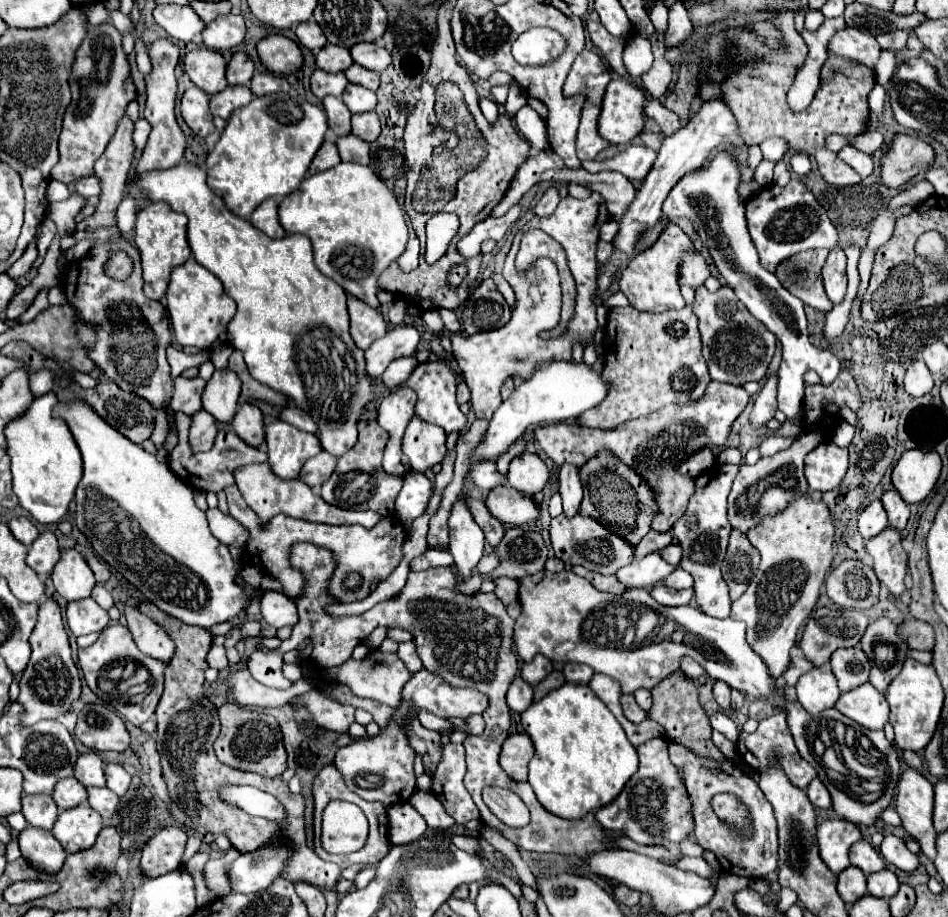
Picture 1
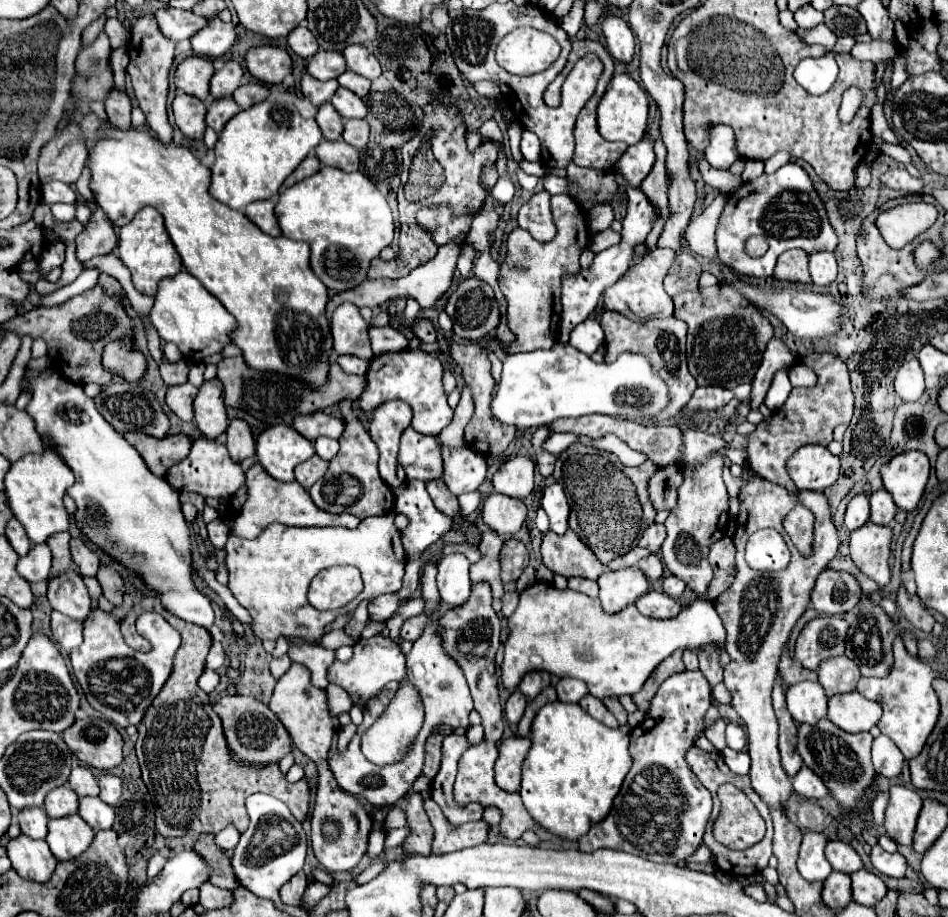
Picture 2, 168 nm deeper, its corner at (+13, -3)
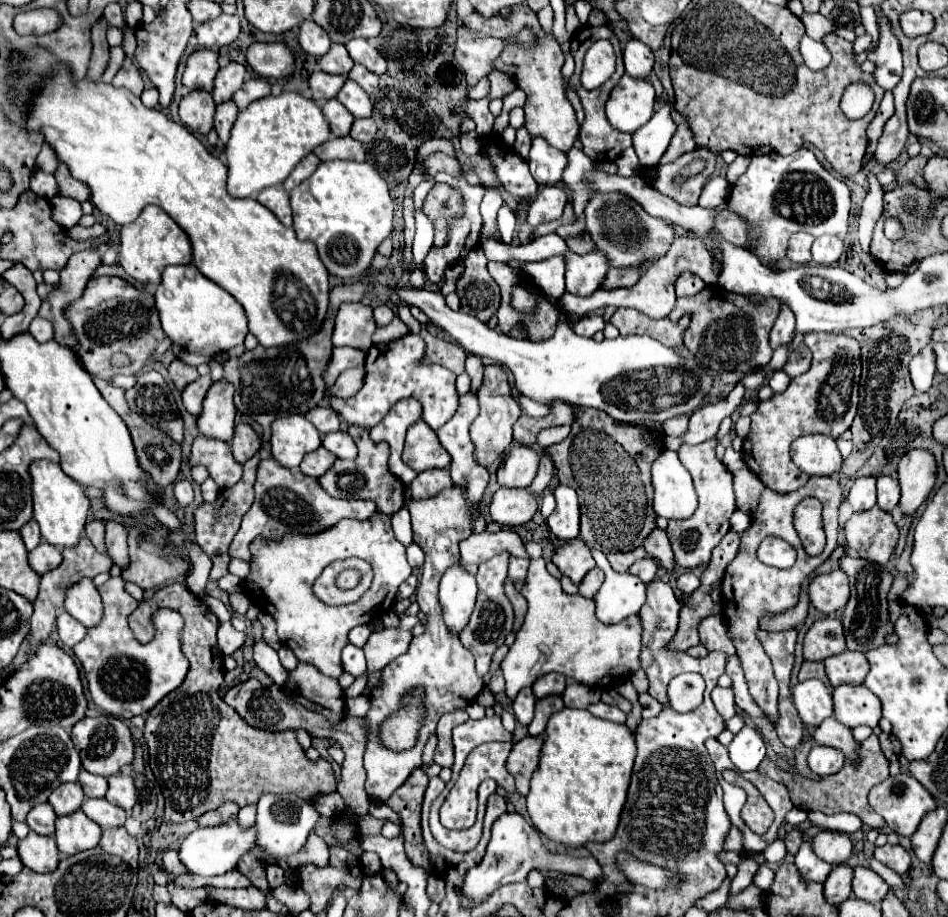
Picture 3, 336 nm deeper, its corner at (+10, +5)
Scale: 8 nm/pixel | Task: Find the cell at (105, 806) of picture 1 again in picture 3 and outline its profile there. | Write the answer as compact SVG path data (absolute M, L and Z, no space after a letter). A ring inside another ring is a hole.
M85 799L81 805L81 811L93 819L101 829L121 827L127 819L125 811L117 805L111 805L107 799Z

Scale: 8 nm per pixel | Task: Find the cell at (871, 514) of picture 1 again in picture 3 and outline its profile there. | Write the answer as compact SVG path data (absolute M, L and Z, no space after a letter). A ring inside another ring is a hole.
M857 477L847 499L855 511L867 511L875 505L875 497L875 477Z

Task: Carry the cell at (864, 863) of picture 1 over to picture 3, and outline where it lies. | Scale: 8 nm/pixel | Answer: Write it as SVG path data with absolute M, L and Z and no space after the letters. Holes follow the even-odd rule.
M827 829L819 831L813 837L811 845L813 845L813 853L831 865L845 863L851 857L851 849L853 849L847 835L837 831L827 831Z

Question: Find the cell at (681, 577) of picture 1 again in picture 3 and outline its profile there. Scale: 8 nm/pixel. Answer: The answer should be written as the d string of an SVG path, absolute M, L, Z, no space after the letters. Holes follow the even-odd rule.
M681 573L679 577L677 577L677 587L679 587L679 591L681 593L693 593L695 589L697 589L697 585L701 585L701 579L697 577L697 575L693 575L693 573Z

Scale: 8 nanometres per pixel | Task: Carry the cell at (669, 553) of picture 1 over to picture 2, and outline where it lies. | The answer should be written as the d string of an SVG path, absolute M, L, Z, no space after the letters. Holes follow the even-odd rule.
M656 553L656 555L648 555L648 557L644 557L644 559L638 563L638 567L644 571L644 575L646 575L650 581L660 579L660 577L662 577L662 571L664 571L664 567L662 567L662 559L660 559L658 553Z

